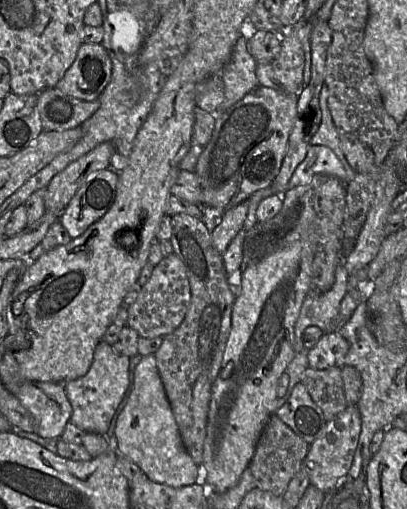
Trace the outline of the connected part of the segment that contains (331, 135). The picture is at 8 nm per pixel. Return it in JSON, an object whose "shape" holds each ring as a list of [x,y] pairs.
{"shape":[[[324,83],[320,91],[319,102],[322,113],[322,120],[318,131],[311,138],[311,145],[325,145],[331,148],[336,156],[341,160],[346,172],[347,180],[354,179],[356,172],[352,169],[346,160],[344,152],[341,147],[339,135],[334,125],[332,114],[328,106],[329,89]]]}

